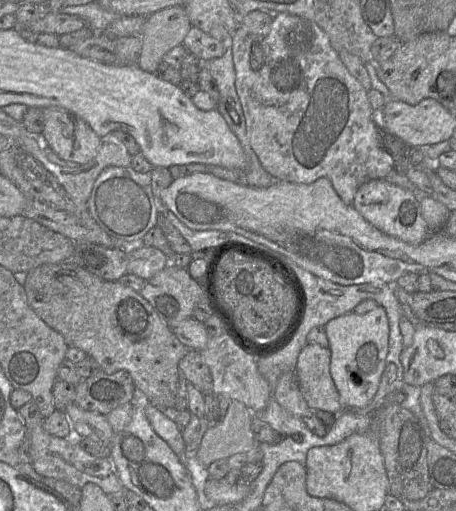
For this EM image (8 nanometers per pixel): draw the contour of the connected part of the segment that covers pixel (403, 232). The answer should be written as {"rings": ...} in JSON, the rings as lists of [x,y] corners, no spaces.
{"rings":[[[387,179],[371,180],[360,186],[352,205],[366,221],[379,231],[406,243],[420,244],[429,234],[432,234],[428,231],[420,204],[415,196]]]}

